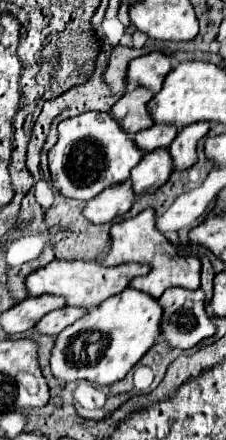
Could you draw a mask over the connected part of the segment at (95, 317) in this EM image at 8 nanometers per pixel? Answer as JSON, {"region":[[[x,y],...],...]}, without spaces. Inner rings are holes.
{"region":[[[126,287],[122,293],[112,295],[98,307],[88,309],[72,327],[56,335],[50,351],[52,375],[60,381],[90,381],[96,385],[112,385],[126,377],[126,373],[142,359],[154,345],[160,333],[162,307],[144,291]]]}

